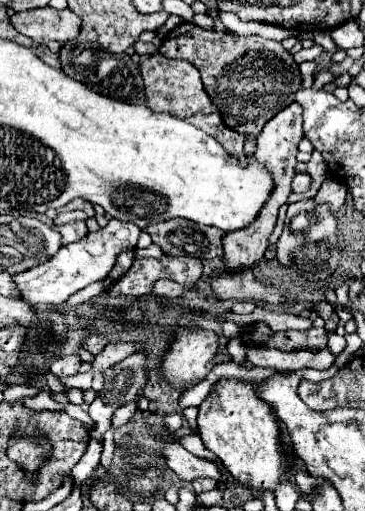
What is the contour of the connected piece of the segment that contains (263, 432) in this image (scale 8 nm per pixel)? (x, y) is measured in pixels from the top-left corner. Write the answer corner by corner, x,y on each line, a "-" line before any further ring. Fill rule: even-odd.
219,379
207,399
199,405
197,429
205,447
223,461
239,483
251,485
259,491
275,491
281,475
287,475
287,481
293,485
293,489
299,495
303,493
295,483
295,471
299,471
299,467
305,469
305,461
295,455
289,469
283,469
283,463
289,461
289,455
283,451
281,443
281,421
275,417
273,409
255,395
251,385
237,379

